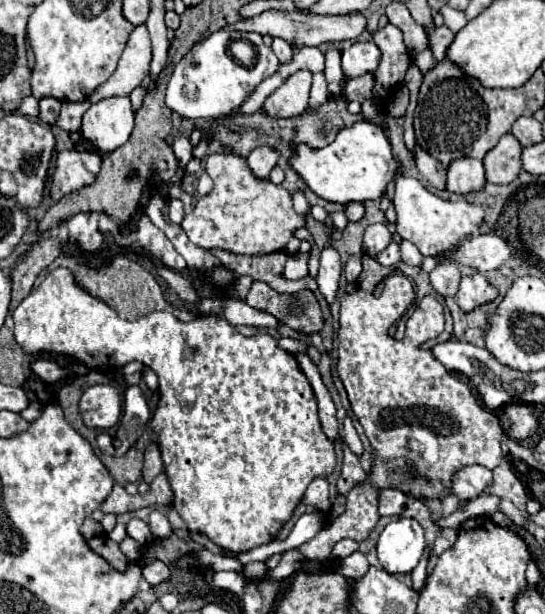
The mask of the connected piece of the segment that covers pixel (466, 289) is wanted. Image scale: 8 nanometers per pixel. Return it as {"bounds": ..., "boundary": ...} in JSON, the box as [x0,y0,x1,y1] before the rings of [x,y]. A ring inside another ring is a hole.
{"bounds":[456,272,498,314],"boundary":[[[478,272],[472,276],[464,276],[460,282],[460,290],[456,294],[456,302],[460,310],[466,314],[482,304],[492,302],[494,298],[498,298],[498,288],[490,284],[484,274]]]}

